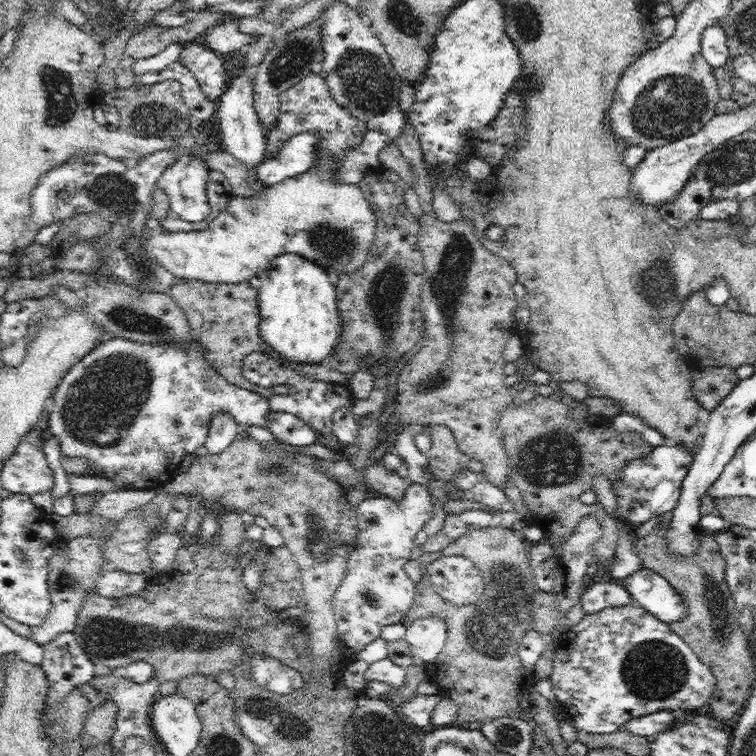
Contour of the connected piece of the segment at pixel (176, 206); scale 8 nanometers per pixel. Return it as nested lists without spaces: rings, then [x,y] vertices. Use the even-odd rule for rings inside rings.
[[[181,157],[157,180],[170,200],[171,212],[186,222],[201,222],[210,214],[206,188],[211,169],[204,160]]]

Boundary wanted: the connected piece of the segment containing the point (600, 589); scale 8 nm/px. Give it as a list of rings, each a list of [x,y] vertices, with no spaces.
[[[589,581],[587,589],[581,595],[581,605],[586,614],[600,612],[603,608],[620,607],[634,603],[632,595],[620,581]]]

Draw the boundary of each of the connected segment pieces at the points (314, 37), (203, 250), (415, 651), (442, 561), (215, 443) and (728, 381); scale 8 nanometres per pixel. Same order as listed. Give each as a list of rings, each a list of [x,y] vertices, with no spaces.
[[[323,15],[308,23],[305,27],[292,32],[277,33],[274,41],[266,52],[262,62],[257,66],[253,85],[253,105],[259,121],[267,131],[276,122],[279,114],[279,98],[282,91],[288,90],[292,85],[308,76],[310,72],[319,72],[321,69],[323,50],[321,47],[321,24]]]
[[[328,158],[324,166],[321,162],[313,162],[313,166],[304,174],[266,187],[258,196],[234,196],[228,207],[218,212],[217,218],[206,230],[172,233],[159,226],[146,228],[144,244],[147,256],[157,260],[162,268],[178,279],[200,279],[205,283],[236,284],[254,279],[268,263],[272,263],[275,256],[282,254],[314,260],[326,271],[334,268],[338,275],[352,274],[368,260],[370,246],[375,240],[377,219],[359,184],[343,184],[334,179],[340,168],[334,158]]]
[[[428,615],[413,620],[407,627],[405,640],[409,643],[413,665],[428,666],[435,662],[447,640],[448,627],[441,615]]]
[[[439,554],[426,570],[434,591],[448,602],[462,606],[483,597],[485,584],[481,572],[469,558]]]
[[[225,412],[214,414],[210,420],[208,437],[204,446],[209,454],[224,452],[234,440],[240,436],[240,426]]]
[[[729,366],[692,369],[692,391],[700,406],[714,410],[739,381],[735,369]]]

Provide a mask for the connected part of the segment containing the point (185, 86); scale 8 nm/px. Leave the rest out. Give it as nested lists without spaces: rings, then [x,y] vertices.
[[[180,59],[170,64],[170,66],[161,68],[156,72],[145,72],[135,77],[138,83],[151,85],[166,79],[176,79],[181,84],[181,91],[184,102],[188,107],[191,116],[195,116],[207,123],[215,120],[216,101],[210,100],[199,88],[196,77],[192,71],[182,65]]]

